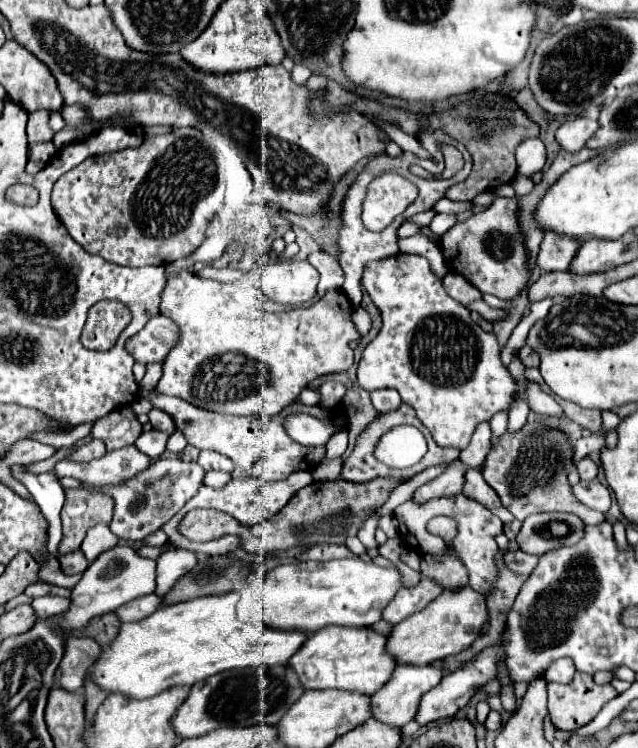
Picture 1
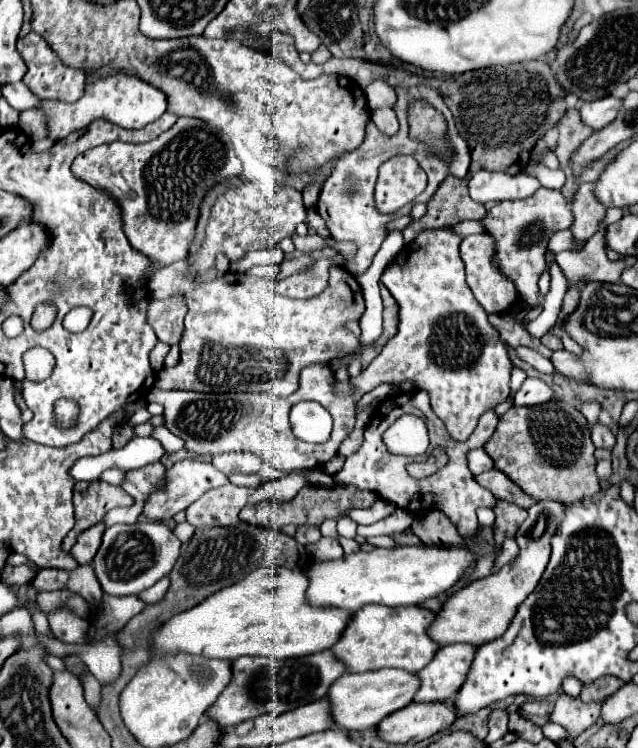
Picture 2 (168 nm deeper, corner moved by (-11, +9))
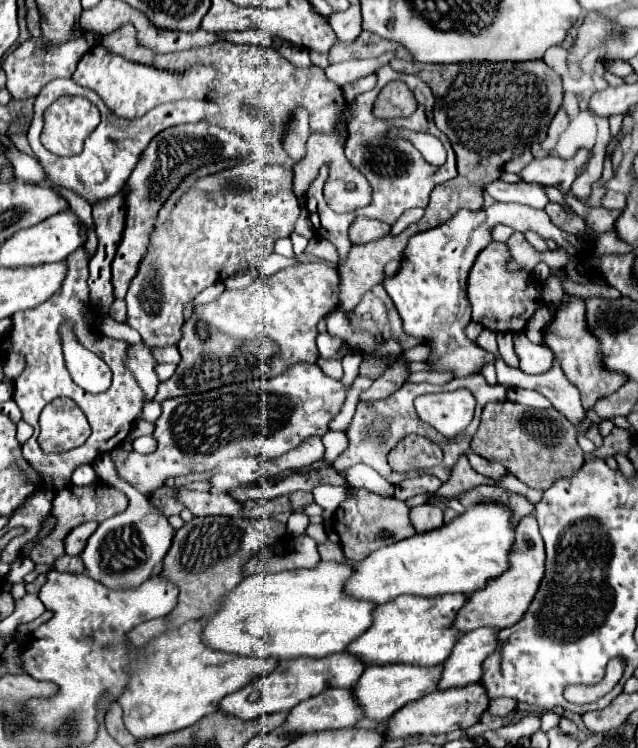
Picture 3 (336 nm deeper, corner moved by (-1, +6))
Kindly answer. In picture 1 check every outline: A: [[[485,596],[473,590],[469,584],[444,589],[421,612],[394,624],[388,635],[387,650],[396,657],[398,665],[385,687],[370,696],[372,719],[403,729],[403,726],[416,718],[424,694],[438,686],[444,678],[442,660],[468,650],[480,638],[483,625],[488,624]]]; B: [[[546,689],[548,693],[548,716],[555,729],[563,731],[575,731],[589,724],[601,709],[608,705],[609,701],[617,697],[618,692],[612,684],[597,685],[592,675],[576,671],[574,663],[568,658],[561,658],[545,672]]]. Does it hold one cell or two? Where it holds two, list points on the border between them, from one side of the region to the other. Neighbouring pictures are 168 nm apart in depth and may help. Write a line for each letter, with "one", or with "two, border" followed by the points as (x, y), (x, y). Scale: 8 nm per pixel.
A: two, border (441, 664), (433, 662), (422, 665), (411, 663), (400, 663), (398, 665)
B: two, border (576, 671), (573, 674), (572, 680), (568, 683), (559, 683), (557, 681), (546, 683)

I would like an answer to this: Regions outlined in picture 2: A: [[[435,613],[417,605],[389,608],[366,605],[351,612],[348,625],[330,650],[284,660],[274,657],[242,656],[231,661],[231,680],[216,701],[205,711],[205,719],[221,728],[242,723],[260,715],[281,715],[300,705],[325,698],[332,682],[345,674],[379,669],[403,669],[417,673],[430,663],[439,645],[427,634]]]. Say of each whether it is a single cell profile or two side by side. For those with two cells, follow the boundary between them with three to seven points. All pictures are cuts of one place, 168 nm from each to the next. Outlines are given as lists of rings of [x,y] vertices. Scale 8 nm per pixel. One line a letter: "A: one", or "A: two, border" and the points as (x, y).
A: two, border (329, 651), (343, 665), (346, 673)

